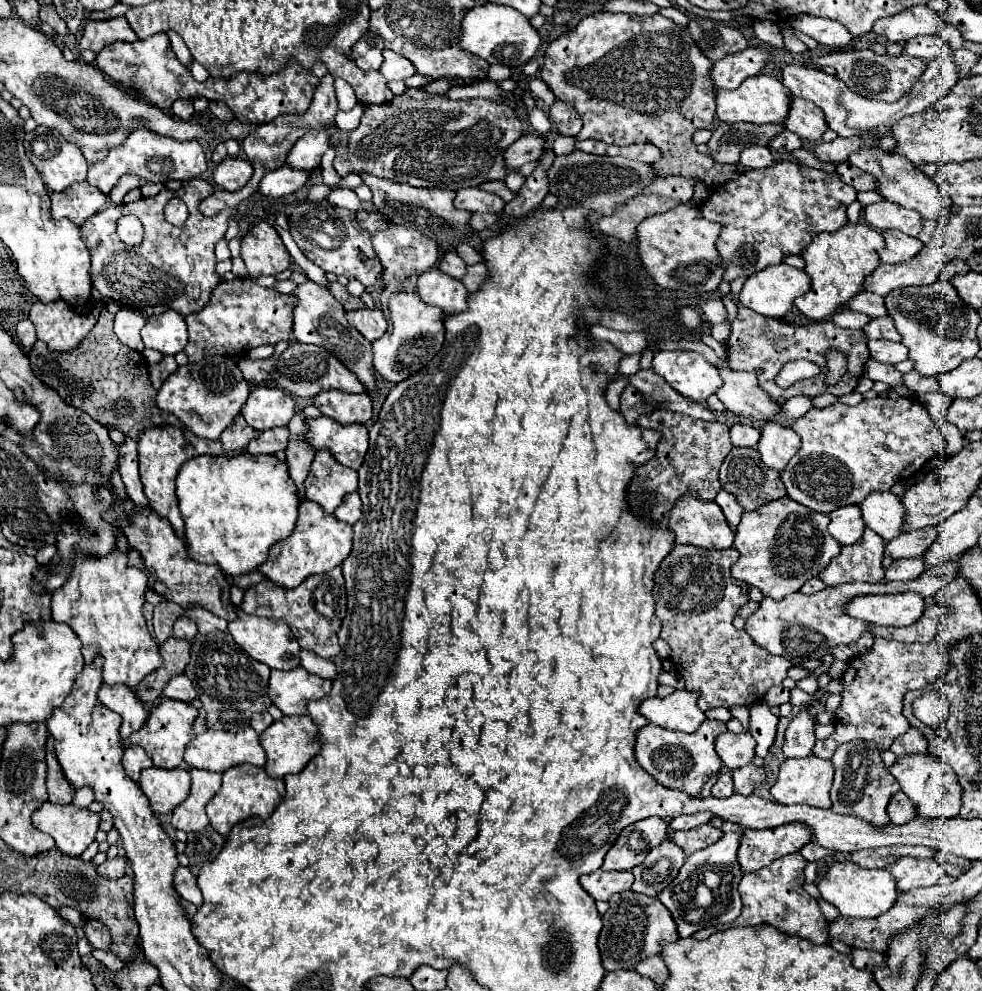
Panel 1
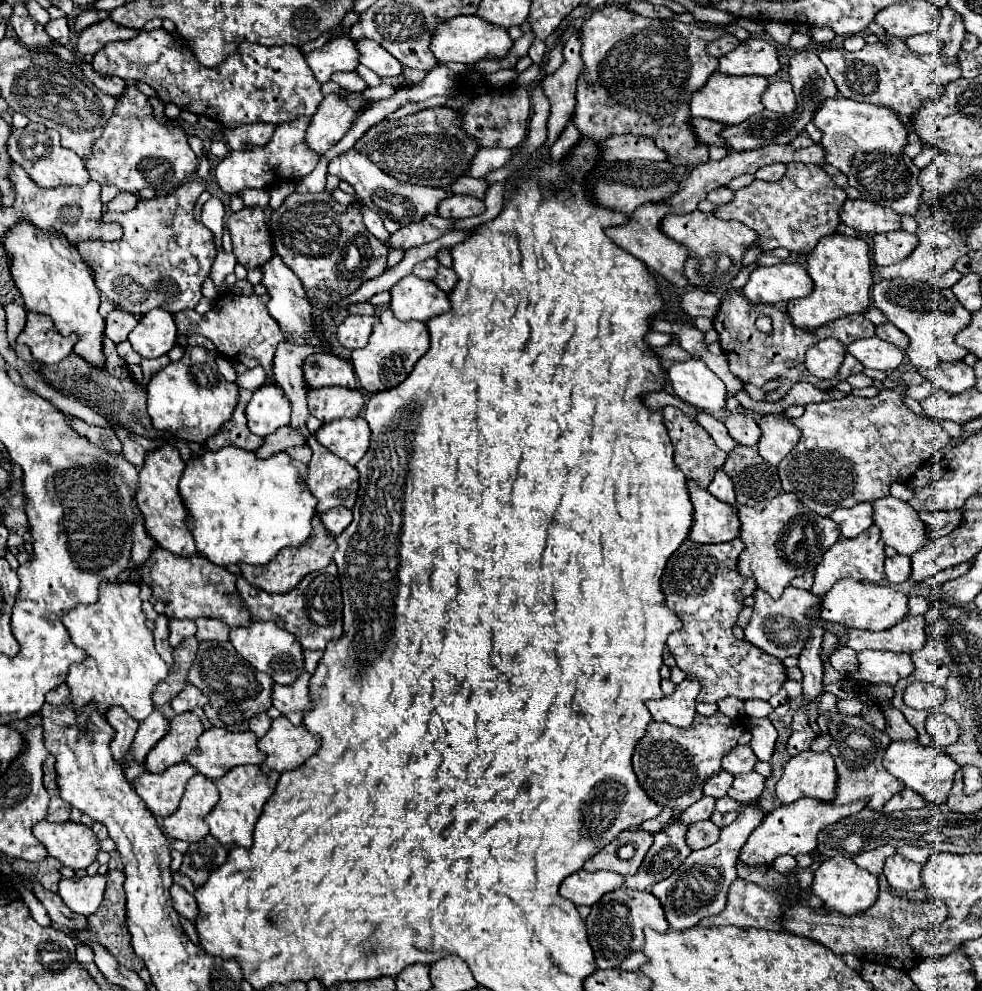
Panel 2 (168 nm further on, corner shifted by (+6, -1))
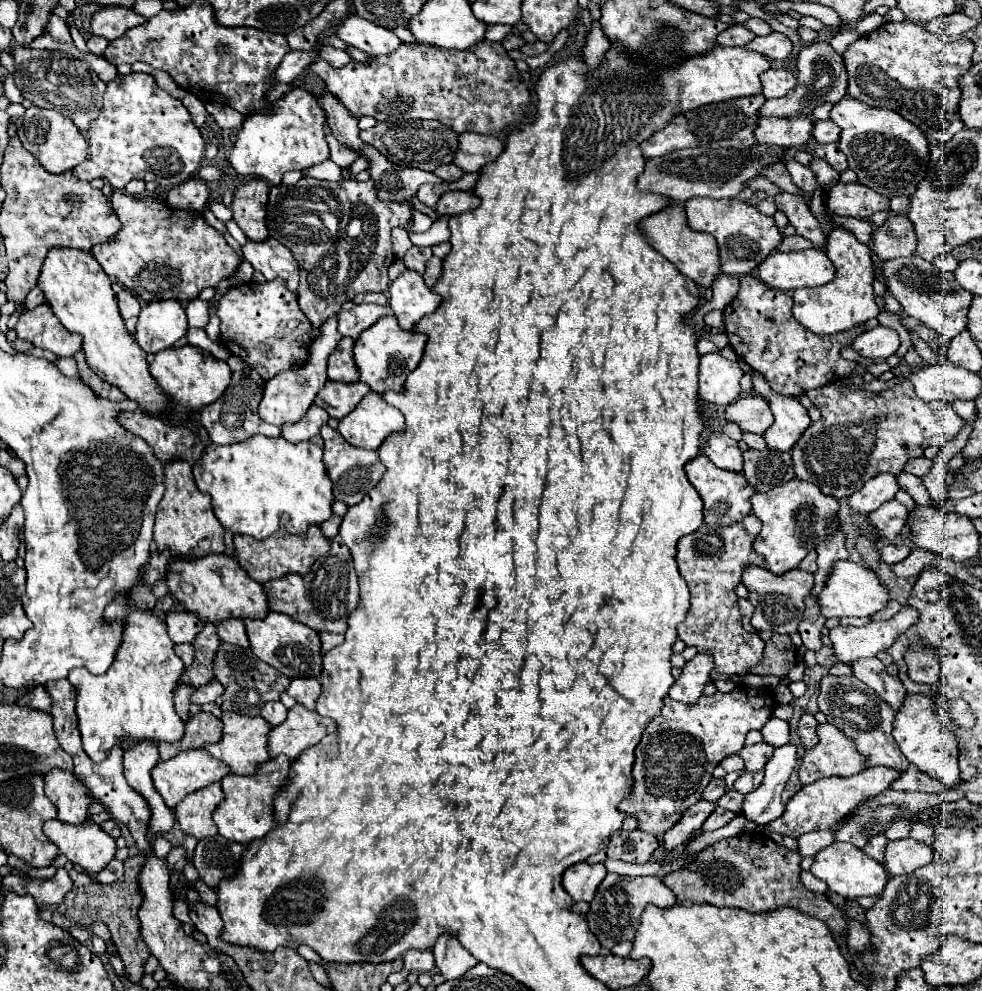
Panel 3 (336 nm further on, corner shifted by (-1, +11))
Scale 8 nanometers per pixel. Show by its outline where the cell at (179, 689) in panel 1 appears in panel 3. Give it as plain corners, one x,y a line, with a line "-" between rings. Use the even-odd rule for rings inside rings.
210,680
208,684
194,690
192,704
200,706
200,704
206,704
206,702
214,702
222,692
224,692
224,686
218,680

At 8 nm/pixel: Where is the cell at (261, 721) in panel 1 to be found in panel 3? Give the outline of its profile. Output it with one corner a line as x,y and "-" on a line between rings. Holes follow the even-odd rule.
268,702
268,704
264,704
260,716
262,716
268,724
278,726
278,724
282,724
282,722
286,720
286,712
288,712
288,710
286,710
286,706
284,706
282,702

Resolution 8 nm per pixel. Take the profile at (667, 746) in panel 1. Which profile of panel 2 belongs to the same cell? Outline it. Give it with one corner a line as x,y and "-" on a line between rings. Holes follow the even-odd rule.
719,710
713,716
697,714
687,730
667,722
649,722
647,734
635,746
633,770
647,796
661,806
669,806
673,820
677,820
685,808
703,796
703,784
721,770
725,752
737,746
737,738
745,732
743,718
729,718

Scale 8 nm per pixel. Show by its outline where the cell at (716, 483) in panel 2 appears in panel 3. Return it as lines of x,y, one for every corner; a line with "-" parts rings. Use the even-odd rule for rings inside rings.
714,432
706,440
704,454
712,460
716,468
728,472
742,472
742,452
738,450
738,442
724,436
722,432

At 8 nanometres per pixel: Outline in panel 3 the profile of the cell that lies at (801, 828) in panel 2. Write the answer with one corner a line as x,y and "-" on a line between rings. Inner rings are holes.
866,768
866,770
862,770
862,772
858,772
856,776
850,776
850,778
838,778
838,776
836,778
822,778
814,784
802,786
802,790
796,792
788,800
784,814
780,818
772,820
766,826
766,830
778,832
778,834
790,836
790,838
800,838
806,832
830,828
830,826
838,824
846,814
850,814
858,806
866,804
870,798
884,792
890,786
890,782
896,780
896,776
900,776
900,772
896,772
892,768

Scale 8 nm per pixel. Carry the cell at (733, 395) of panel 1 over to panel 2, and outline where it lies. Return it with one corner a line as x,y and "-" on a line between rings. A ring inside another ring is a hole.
883,388
875,398
861,396
845,396
841,400
827,400
817,404
807,404
805,414
793,420
797,428
801,428
801,438
797,446
789,452
789,456
779,464
777,472
783,482
785,492
797,494
797,498
811,508
819,516
829,516
837,508
851,508
857,502
875,502
889,494
889,486
893,482
909,480
915,470
929,460
929,456
943,448
951,436
941,428
941,424
927,416
917,416
911,408
905,406
903,394
897,390
-
849,462
853,464
853,492
849,494

